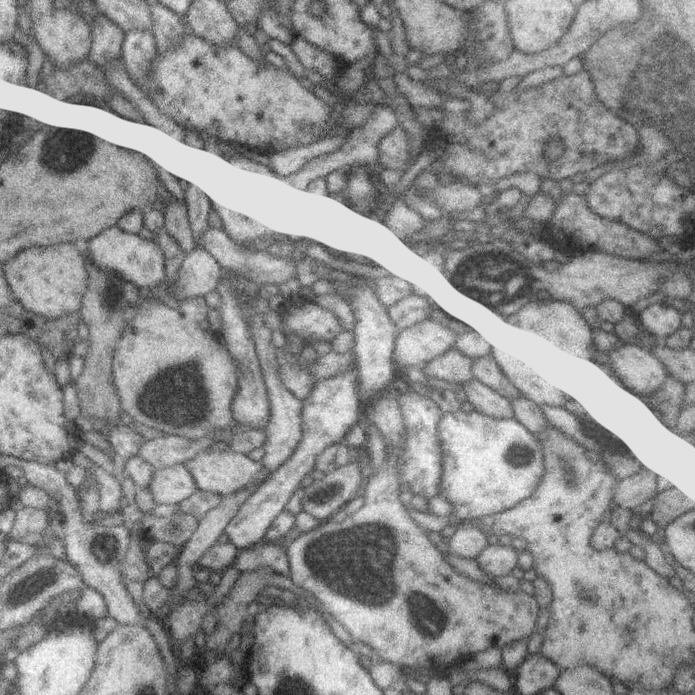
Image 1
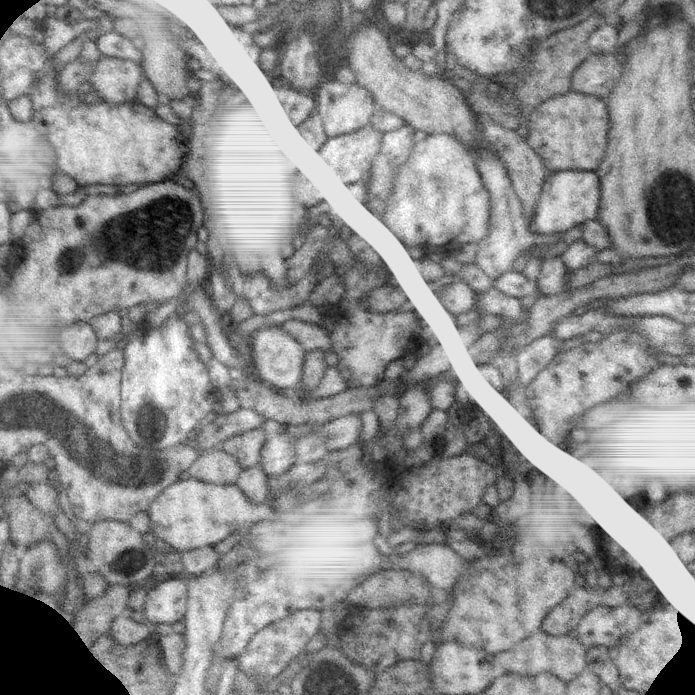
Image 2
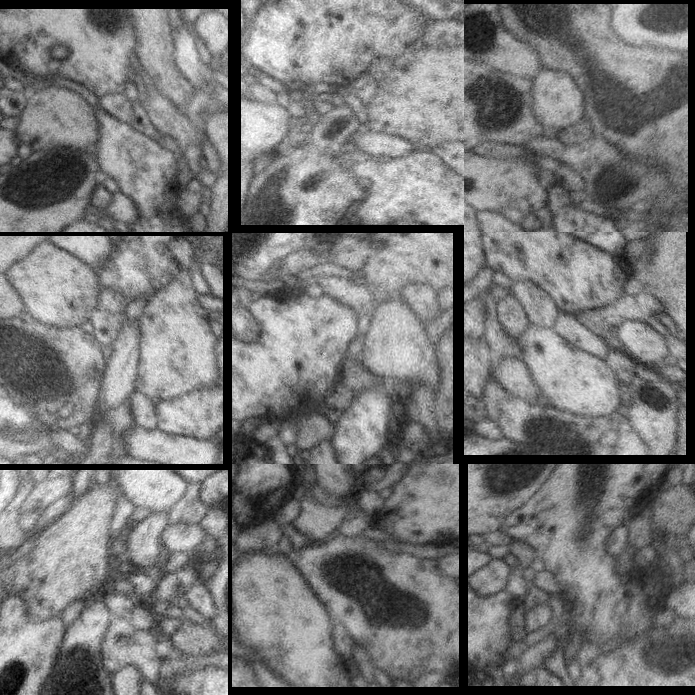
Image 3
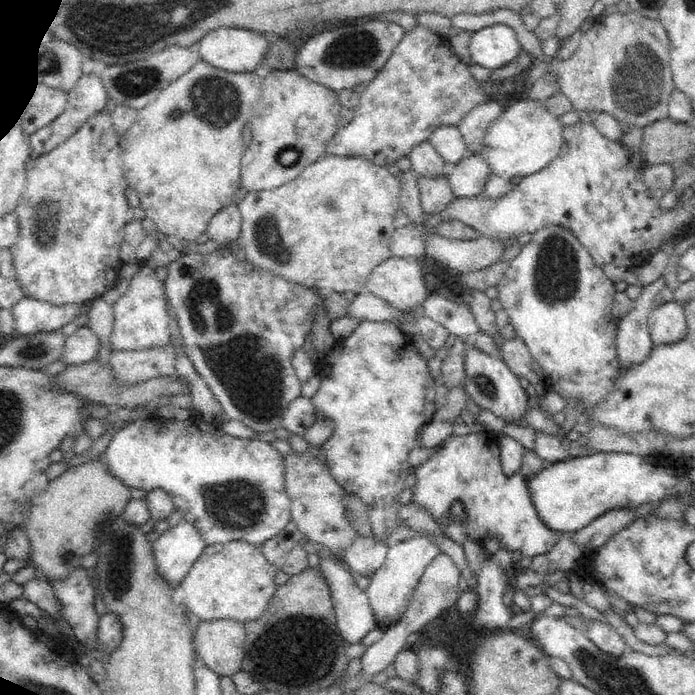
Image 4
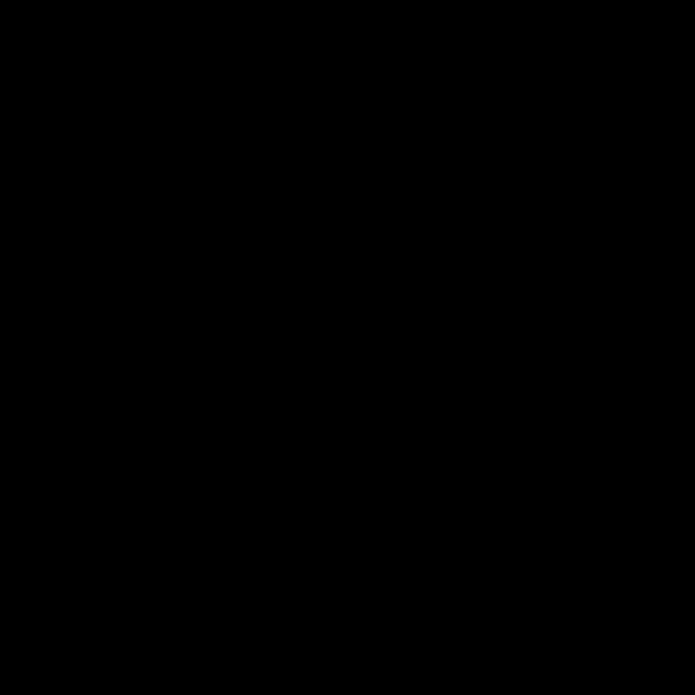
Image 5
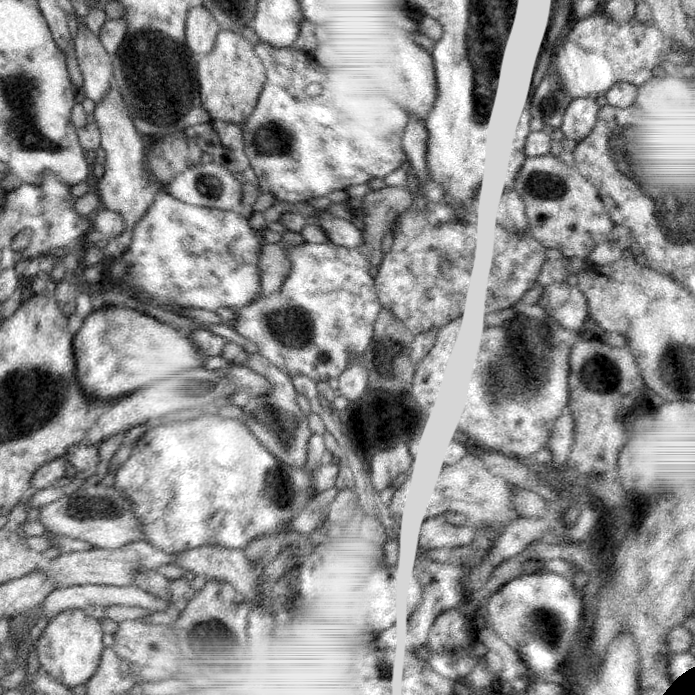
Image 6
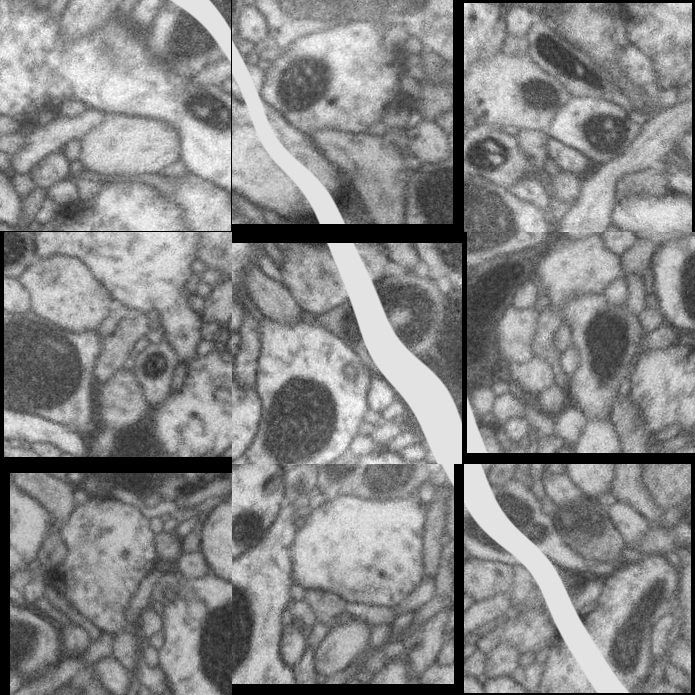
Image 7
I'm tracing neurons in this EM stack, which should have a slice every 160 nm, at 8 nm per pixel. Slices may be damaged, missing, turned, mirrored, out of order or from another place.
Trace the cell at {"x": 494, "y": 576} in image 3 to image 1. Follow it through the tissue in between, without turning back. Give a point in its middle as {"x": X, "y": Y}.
{"x": 497, "y": 561}

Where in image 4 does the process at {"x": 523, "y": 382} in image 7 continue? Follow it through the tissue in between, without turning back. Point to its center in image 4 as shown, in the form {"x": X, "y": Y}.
{"x": 435, "y": 194}

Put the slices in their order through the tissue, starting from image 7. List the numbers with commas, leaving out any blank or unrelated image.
7, 6, 4, 3, 2, 1

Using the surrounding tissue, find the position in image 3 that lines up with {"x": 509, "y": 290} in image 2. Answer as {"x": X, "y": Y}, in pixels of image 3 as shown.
{"x": 199, "y": 257}

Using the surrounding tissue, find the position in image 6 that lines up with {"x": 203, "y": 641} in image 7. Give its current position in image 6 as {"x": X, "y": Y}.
{"x": 14, "y": 363}

